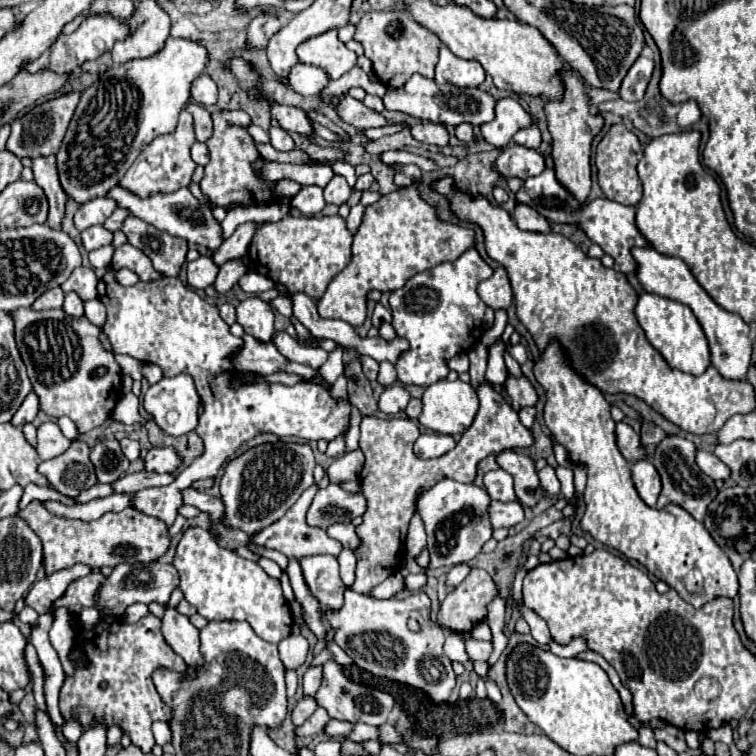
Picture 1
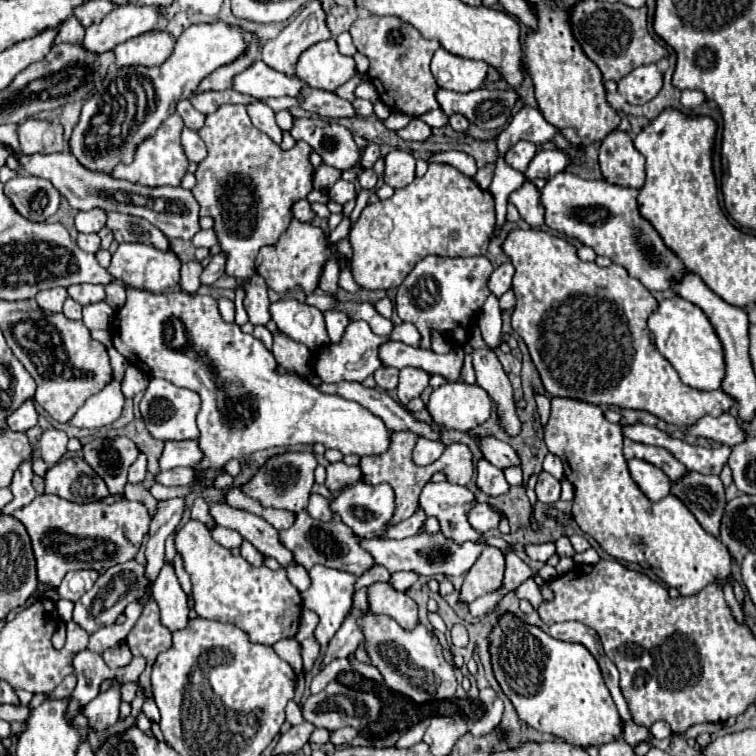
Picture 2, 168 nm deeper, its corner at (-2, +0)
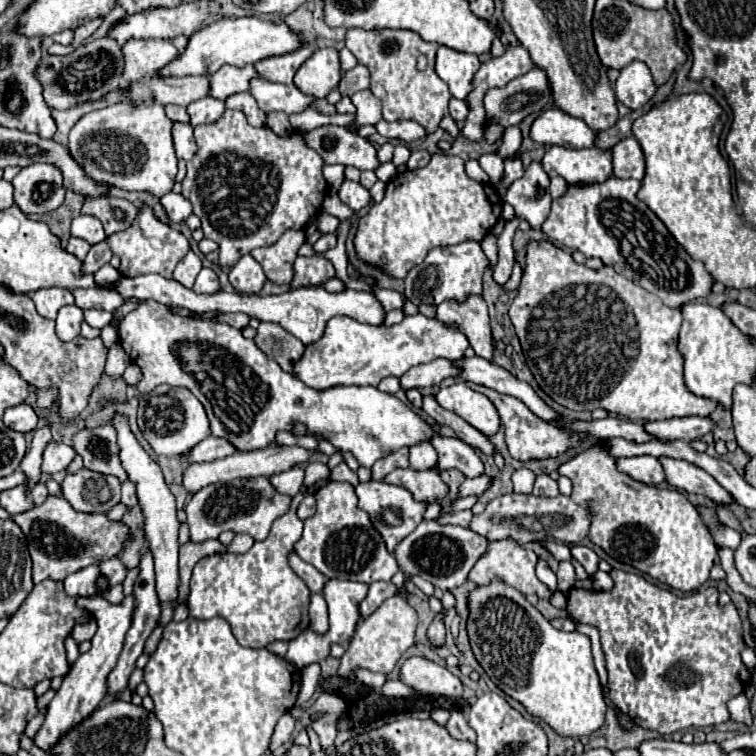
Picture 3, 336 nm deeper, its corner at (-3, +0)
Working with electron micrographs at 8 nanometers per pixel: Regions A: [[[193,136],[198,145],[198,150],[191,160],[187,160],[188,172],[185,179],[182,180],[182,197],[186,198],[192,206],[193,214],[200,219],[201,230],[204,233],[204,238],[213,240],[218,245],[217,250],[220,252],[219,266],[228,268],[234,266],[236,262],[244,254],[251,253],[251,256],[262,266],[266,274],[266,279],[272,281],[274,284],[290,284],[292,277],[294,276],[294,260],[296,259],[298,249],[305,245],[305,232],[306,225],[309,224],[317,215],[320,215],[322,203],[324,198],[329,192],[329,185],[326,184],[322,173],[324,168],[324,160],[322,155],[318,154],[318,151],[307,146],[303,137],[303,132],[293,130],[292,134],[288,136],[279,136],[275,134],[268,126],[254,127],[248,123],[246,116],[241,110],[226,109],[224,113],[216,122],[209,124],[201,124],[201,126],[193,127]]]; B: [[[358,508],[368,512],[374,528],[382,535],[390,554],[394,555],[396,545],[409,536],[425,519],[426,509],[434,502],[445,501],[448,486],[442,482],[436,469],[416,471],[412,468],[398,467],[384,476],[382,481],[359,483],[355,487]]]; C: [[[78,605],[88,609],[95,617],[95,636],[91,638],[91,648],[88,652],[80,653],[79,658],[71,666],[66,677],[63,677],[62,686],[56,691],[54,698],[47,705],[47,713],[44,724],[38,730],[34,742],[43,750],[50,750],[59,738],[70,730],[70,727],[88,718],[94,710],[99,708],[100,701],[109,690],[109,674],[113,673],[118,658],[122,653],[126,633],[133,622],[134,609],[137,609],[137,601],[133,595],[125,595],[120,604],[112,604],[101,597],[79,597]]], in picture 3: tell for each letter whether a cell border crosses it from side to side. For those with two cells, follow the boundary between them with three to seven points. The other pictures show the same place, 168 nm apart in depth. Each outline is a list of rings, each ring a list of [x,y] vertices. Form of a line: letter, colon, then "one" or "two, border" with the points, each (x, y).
A: two, border (303, 231), (301, 229), (288, 228), (272, 243), (256, 247), (250, 252)
B: two, border (380, 481), (402, 485), (417, 499), (429, 503)
C: one

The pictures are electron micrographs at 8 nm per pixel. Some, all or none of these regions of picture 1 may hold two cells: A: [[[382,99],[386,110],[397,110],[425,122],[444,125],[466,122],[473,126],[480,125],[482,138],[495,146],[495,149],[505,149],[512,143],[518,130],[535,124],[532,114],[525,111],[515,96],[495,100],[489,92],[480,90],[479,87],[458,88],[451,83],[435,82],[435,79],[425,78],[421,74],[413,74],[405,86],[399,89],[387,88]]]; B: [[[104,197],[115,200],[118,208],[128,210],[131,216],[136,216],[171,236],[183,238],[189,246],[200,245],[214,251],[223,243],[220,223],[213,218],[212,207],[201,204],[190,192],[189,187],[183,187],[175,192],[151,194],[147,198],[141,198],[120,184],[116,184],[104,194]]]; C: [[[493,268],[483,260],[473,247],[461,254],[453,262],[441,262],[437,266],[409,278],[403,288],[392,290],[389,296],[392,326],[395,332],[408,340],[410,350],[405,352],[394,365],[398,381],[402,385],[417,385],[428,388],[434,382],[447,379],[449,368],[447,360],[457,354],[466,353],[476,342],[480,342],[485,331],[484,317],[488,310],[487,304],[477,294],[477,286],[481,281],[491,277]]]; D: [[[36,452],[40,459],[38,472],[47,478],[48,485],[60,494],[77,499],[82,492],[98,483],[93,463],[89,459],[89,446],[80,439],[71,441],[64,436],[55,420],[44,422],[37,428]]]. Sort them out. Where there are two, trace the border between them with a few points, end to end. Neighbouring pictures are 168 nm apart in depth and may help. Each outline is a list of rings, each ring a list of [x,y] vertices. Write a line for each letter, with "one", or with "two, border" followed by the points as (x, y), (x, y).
A: two, border (497, 100), (494, 106), (494, 117), (480, 125)
B: one
C: one
D: two, border (72, 441), (68, 448), (58, 455), (40, 461)

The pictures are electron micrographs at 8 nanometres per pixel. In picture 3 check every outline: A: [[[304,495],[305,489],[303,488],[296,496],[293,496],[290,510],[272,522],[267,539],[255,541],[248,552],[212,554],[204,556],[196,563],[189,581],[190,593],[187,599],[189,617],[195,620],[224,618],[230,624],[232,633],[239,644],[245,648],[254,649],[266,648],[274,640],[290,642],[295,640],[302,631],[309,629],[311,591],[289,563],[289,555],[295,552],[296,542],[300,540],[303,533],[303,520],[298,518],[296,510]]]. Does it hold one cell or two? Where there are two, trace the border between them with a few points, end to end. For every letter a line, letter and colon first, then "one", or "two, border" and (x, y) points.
A: one

